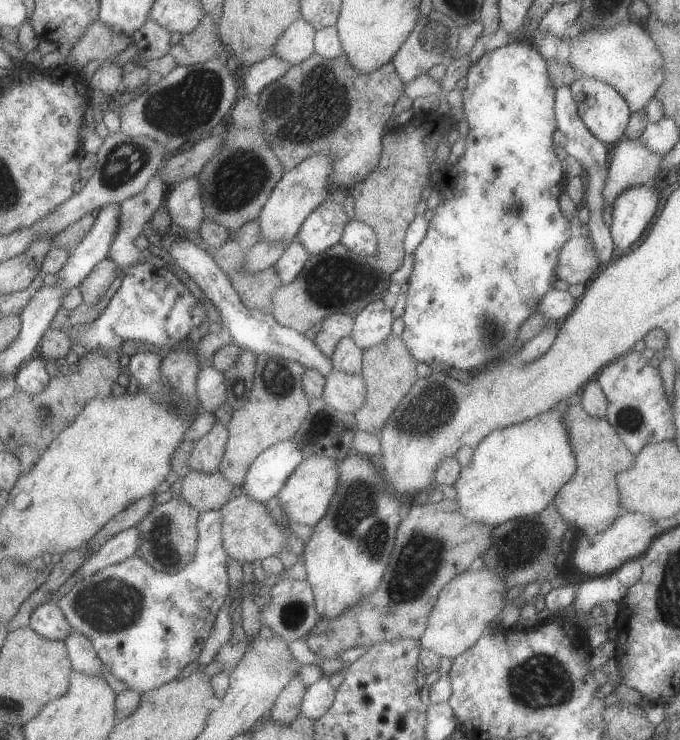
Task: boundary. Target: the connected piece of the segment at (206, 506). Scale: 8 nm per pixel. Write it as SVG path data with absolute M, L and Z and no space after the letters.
M193 471L184 478L183 496L198 511L222 511L233 500L236 486L223 473Z

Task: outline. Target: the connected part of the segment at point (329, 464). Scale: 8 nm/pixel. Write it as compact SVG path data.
M315 455L308 458L301 468L294 472L294 475L288 480L287 486L277 496L292 522L316 528L329 514L341 484L339 462L331 457Z

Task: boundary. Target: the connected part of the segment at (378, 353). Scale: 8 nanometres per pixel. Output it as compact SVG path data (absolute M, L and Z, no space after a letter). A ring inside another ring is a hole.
M392 336L383 344L365 350L365 372L363 376L367 381L369 396L364 408L357 416L357 424L360 430L372 435L380 436L389 425L389 421L398 411L398 404L409 395L412 384L417 383L418 361L410 353L408 346L400 336Z

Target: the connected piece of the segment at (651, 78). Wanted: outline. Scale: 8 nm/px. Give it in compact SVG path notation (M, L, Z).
M632 16L628 23L618 27L595 28L584 36L574 36L570 42L570 62L577 74L587 75L610 84L628 102L631 113L645 109L655 97L658 88L664 84L663 59L656 49L654 40L647 34L643 22Z

